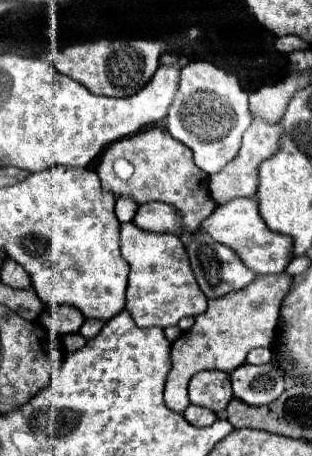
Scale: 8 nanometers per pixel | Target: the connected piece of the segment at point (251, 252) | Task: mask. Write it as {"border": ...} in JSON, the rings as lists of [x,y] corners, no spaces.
{"border":[[[237,198],[223,206],[217,206],[215,212],[209,218],[205,218],[195,232],[183,232],[181,242],[189,244],[199,234],[209,234],[215,242],[221,242],[221,244],[229,246],[231,250],[235,250],[237,256],[255,274],[279,274],[285,270],[285,266],[289,264],[289,260],[293,256],[291,254],[291,238],[275,234],[267,228],[267,224],[263,222],[263,218],[257,210],[257,202],[253,198]]]}

